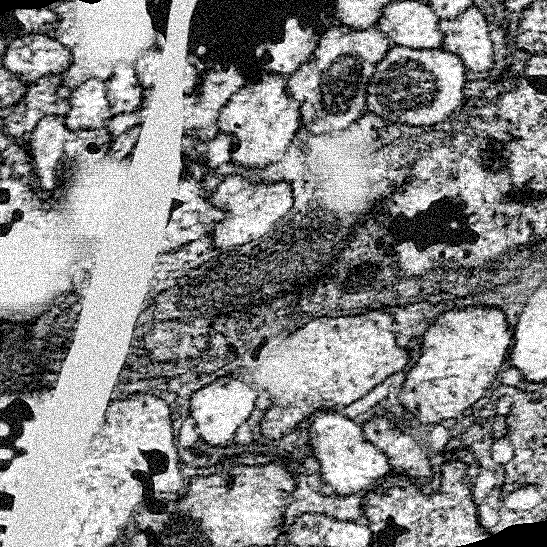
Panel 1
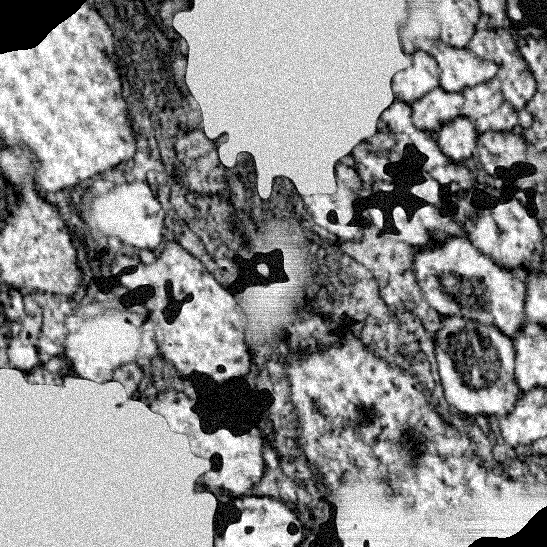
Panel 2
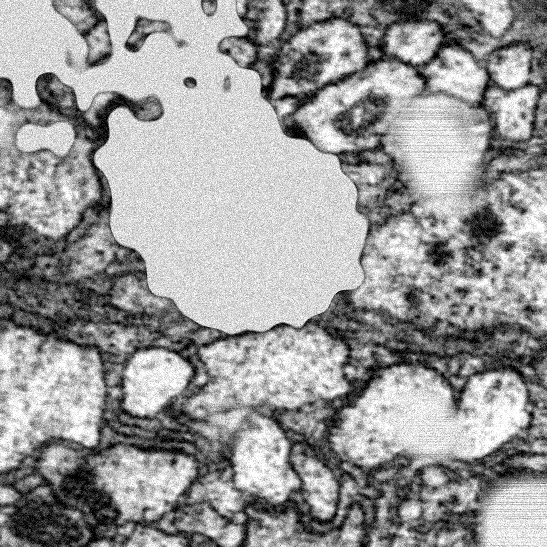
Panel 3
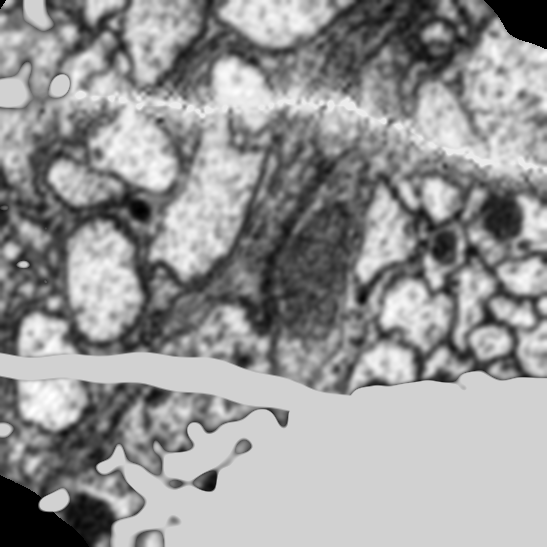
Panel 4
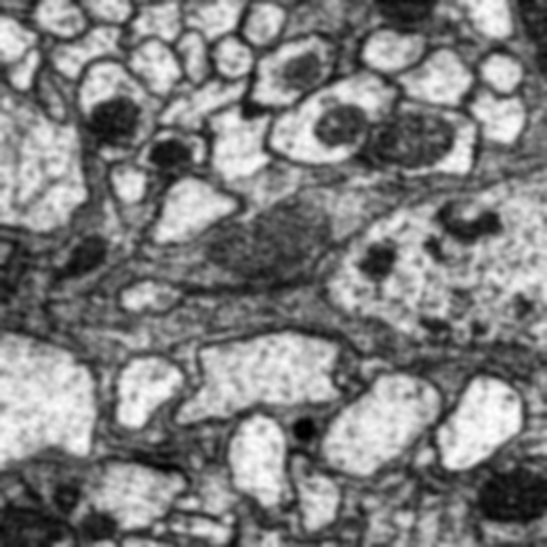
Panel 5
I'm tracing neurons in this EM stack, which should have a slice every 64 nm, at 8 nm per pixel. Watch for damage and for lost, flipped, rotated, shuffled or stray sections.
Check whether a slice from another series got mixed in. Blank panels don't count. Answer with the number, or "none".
none

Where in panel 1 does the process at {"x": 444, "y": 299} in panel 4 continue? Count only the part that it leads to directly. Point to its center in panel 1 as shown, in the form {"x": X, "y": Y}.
{"x": 262, "y": 119}

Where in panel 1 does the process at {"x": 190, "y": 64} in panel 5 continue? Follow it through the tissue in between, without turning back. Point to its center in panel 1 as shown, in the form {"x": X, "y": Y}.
{"x": 126, "y": 95}

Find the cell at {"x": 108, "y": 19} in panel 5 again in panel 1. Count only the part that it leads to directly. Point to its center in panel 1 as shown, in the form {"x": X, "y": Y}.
{"x": 30, "y": 58}

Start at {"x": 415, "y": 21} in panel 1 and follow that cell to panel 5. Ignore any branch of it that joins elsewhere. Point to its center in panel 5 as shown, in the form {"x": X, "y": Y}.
{"x": 443, "y": 79}

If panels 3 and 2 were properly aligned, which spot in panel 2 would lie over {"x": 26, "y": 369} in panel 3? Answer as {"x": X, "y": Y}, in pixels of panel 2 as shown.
{"x": 78, "y": 94}

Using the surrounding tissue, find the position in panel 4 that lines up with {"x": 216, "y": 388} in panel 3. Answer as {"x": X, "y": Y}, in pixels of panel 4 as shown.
{"x": 222, "y": 153}

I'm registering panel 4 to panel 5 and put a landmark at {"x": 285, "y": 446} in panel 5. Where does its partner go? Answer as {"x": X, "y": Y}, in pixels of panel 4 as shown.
{"x": 135, "y": 184}

